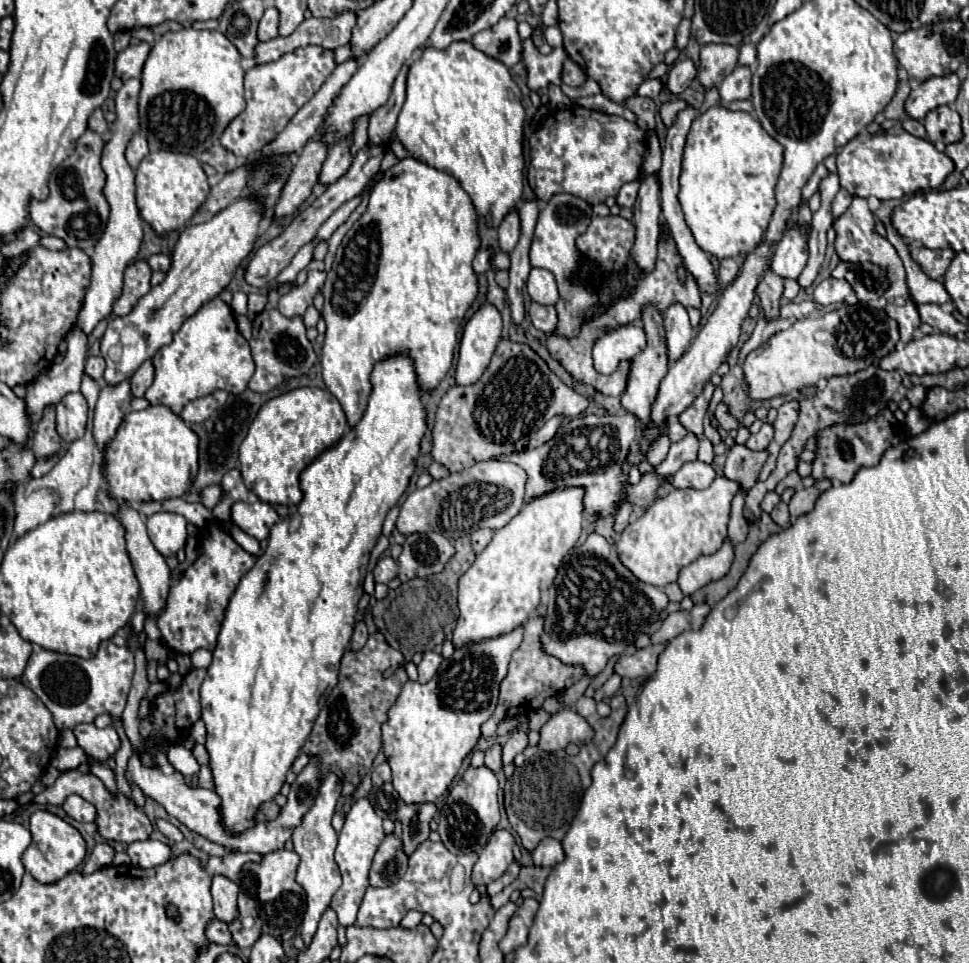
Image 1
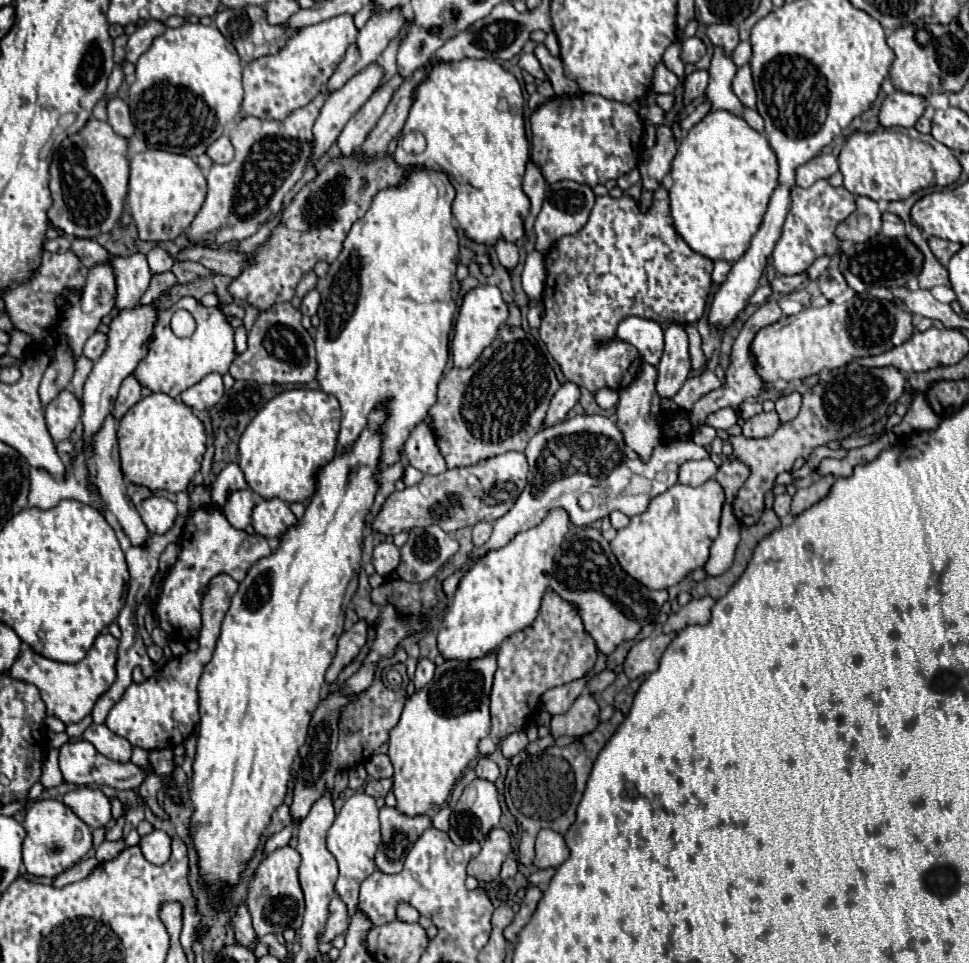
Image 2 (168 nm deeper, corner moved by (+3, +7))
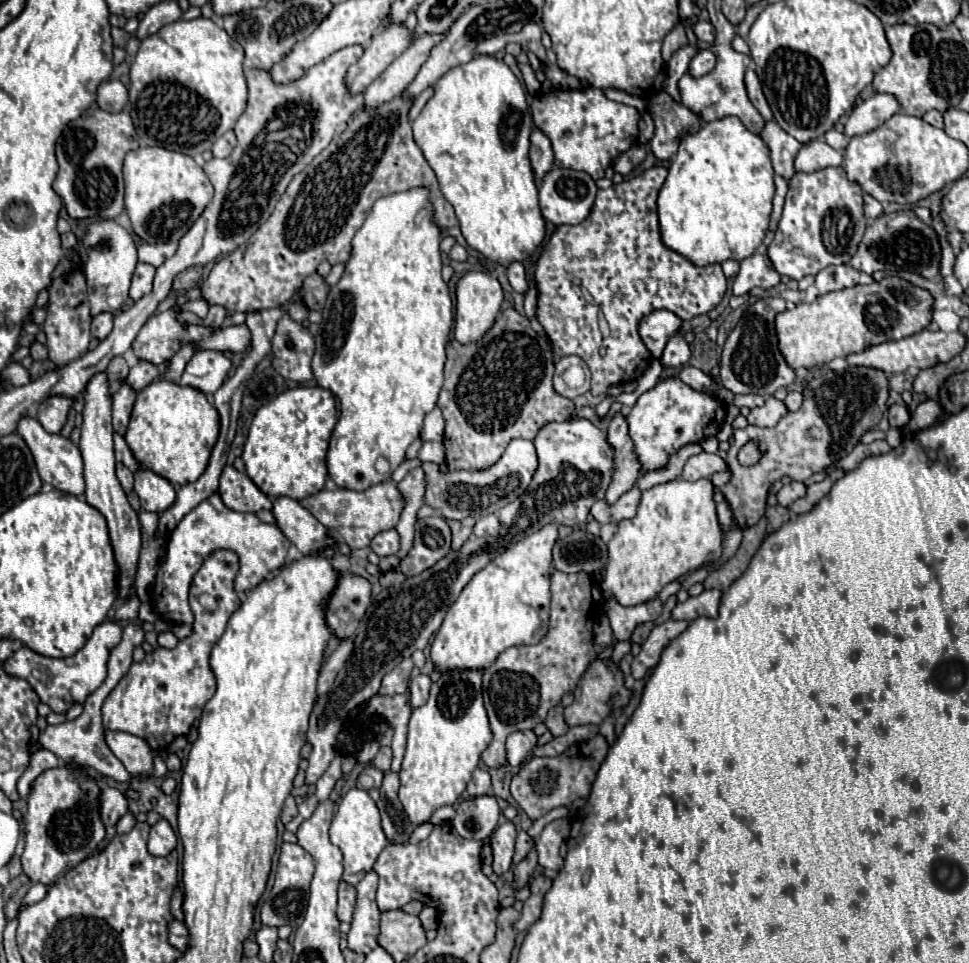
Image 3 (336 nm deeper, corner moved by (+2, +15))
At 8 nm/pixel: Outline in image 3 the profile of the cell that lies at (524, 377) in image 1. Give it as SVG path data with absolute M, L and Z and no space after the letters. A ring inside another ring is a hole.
M506 308L498 314L494 326L486 336L474 344L462 346L452 340L446 346L446 366L444 366L444 386L438 398L438 406L446 420L444 446L446 446L446 466L450 470L474 470L488 468L494 464L508 442L514 438L532 440L536 432L548 422L564 422L574 416L572 400L558 396L552 388L554 360L548 340L536 334L526 316L520 316L514 308Z

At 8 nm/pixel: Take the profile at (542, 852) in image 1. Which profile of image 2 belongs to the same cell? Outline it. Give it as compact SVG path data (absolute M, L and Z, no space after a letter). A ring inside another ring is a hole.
M541 830L535 844L535 860L537 868L557 868L569 858L569 848L563 840L563 834L555 830Z

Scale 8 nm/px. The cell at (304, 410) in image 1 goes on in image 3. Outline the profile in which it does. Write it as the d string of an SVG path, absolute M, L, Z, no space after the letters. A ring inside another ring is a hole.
M298 386L282 392L262 406L248 430L242 460L246 474L268 496L302 500L324 488L328 476L326 452L330 434L338 420L336 396L320 386Z

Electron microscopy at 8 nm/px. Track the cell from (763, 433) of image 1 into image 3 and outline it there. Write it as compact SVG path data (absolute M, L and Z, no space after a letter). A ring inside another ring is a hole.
M774 396L766 398L766 404L760 406L760 408L752 408L750 414L748 414L748 424L754 424L754 426L776 426L780 422L780 418L786 414L786 406L784 402L776 400Z

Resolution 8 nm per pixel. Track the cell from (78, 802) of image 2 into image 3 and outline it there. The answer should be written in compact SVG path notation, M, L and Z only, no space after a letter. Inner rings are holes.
M104 788L98 796L98 802L100 802L100 818L104 826L116 824L118 818L128 812L126 796L116 788Z

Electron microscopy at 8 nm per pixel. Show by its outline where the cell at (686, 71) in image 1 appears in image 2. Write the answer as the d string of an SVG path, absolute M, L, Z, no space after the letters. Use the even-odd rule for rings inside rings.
M693 36L693 38L685 38L683 40L683 54L681 54L681 58L683 58L685 64L699 62L705 56L705 52L707 52L707 46L703 44L701 38Z

